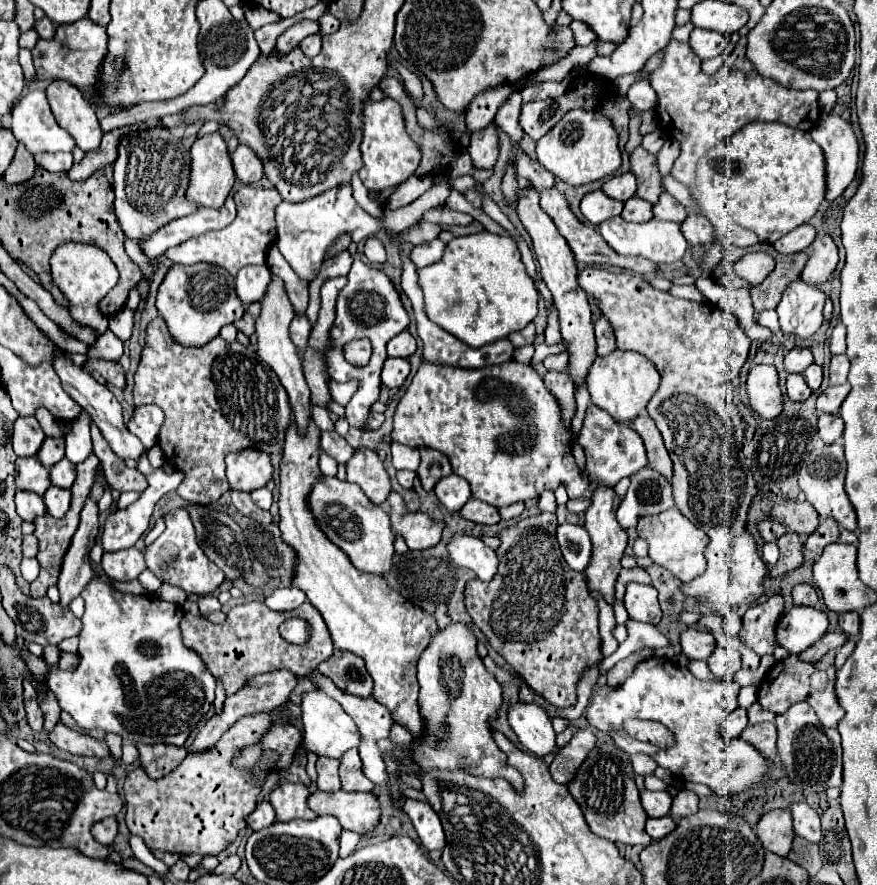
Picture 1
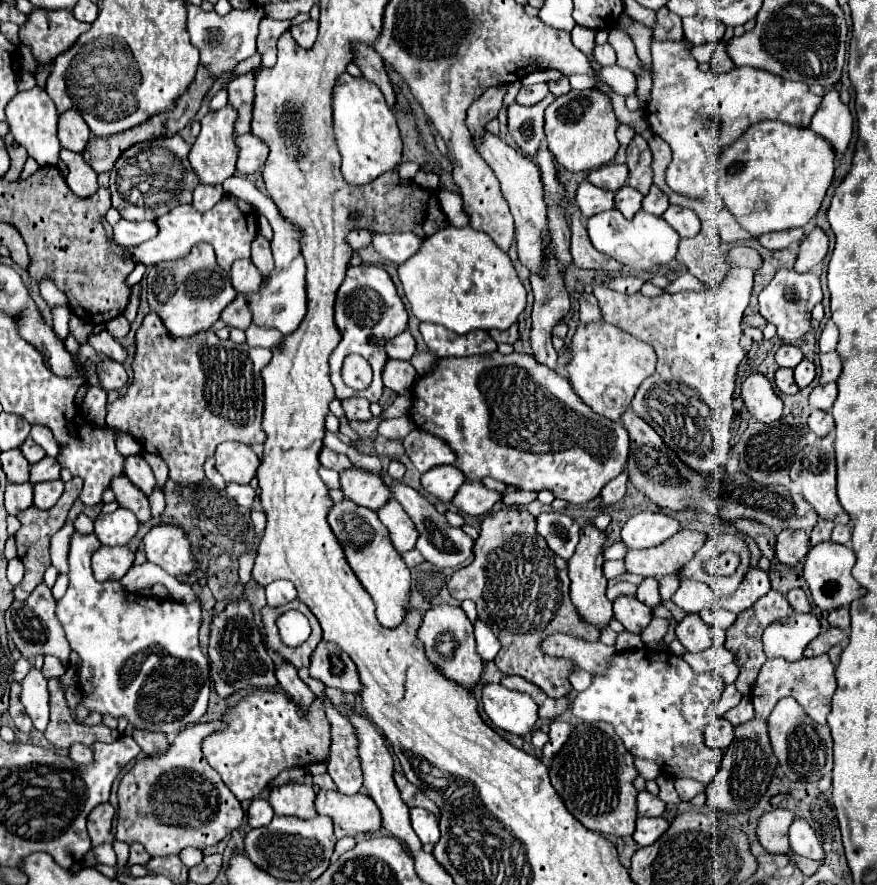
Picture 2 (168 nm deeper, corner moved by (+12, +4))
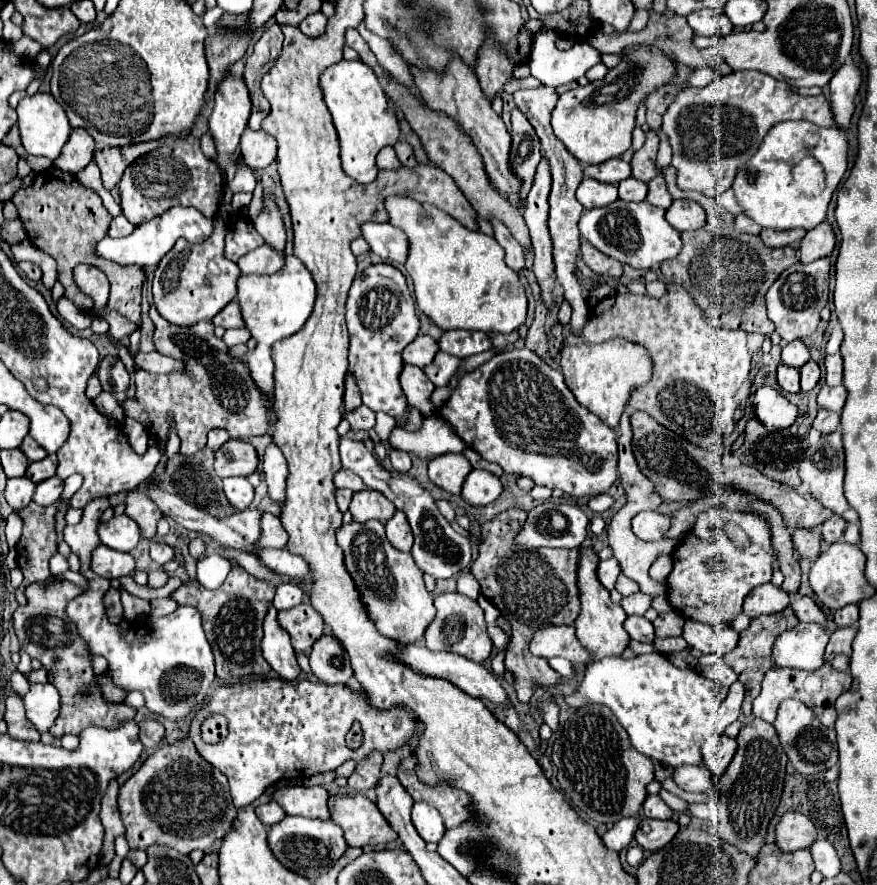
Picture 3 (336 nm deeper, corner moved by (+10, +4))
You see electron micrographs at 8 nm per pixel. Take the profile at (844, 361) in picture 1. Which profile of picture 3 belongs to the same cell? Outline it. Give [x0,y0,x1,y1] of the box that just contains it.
[825,352,843,386]

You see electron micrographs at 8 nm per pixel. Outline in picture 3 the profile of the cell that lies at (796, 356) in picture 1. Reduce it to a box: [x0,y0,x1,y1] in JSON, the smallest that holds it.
[781,340,809,368]

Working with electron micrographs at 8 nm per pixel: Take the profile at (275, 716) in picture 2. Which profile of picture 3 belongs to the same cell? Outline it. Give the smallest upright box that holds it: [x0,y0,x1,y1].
[187,676,417,808]

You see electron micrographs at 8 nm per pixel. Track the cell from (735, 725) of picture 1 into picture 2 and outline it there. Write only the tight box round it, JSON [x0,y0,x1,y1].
[705,716,733,750]

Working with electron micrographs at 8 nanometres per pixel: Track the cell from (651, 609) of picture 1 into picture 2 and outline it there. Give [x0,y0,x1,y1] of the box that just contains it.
[613,596,653,634]

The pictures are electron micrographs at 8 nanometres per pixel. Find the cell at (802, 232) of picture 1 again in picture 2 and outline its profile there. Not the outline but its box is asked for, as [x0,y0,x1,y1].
[759,228,803,250]

